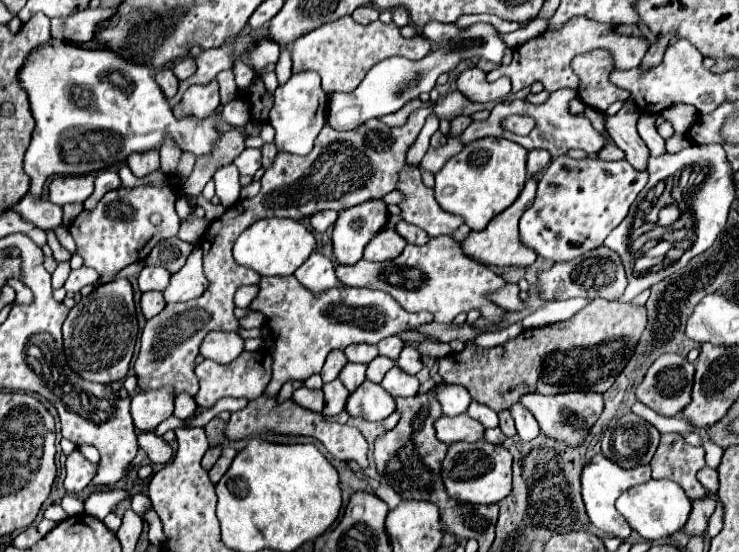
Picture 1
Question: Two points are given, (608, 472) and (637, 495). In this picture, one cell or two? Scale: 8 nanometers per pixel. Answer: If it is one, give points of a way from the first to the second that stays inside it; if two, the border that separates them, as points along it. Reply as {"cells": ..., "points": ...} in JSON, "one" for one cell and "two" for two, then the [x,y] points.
{"cells":"two","points":[[633,531],[626,518],[618,512],[615,505],[616,500],[628,488],[643,484],[651,479]]}

